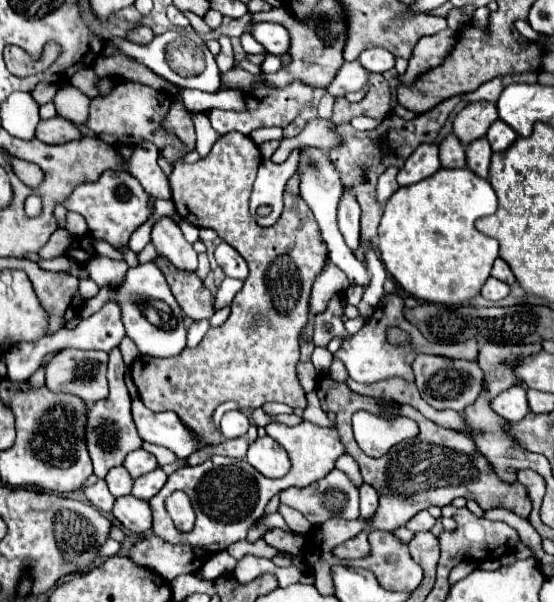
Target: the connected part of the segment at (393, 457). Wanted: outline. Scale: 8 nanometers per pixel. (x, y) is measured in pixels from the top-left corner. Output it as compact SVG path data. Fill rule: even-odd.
M325 376L319 378L317 382L317 394L321 398L321 406L325 412L335 412L337 414L337 432L339 438L345 446L345 452L349 456L355 458L355 462L361 468L363 480L367 484L371 484L377 494L379 494L379 508L373 514L373 518L363 520L365 528L355 536L349 538L347 542L339 544L333 554L341 560L358 559L369 555L370 546L368 543L368 534L372 530L395 530L399 526L405 526L419 510L427 510L429 506L447 506L451 504L453 498L463 496L467 500L475 500L483 510L487 508L495 508L495 506L503 506L511 512L515 512L521 518L527 518L531 512L531 500L527 496L525 486L517 484L503 484L495 472L491 470L489 462L477 454L475 444L471 442L471 438L465 432L457 432L457 430L447 430L435 422L431 422L429 418L425 418L423 414L419 414L419 410L415 410L413 406L399 406L399 414L415 420L419 424L419 434L415 440L405 440L399 444L399 448L391 448L385 456L381 458L369 458L355 442L353 432L351 432L351 416L357 410L371 410L377 412L379 408L375 406L375 402L371 398L356 394L349 390L348 386L335 384L331 380L327 380Z

